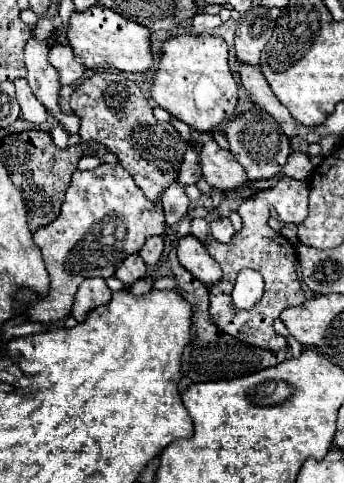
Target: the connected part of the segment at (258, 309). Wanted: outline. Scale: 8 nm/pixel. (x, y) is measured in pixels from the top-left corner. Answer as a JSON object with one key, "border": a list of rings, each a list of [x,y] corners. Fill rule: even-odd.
{"border":[[[257,194],[249,200],[245,200],[237,212],[243,216],[243,230],[235,232],[235,236],[227,244],[211,240],[211,244],[207,246],[209,254],[221,264],[221,270],[223,270],[223,280],[209,288],[209,298],[211,298],[209,316],[217,328],[221,328],[223,332],[227,332],[235,338],[241,338],[247,344],[267,348],[267,350],[283,350],[287,346],[287,340],[273,330],[273,322],[279,318],[279,314],[287,306],[299,306],[305,302],[301,282],[297,276],[297,268],[295,268],[295,264],[297,264],[295,250],[287,238],[283,238],[281,234],[273,232],[267,226],[269,206],[265,204],[263,198],[257,198]],[[243,268],[253,268],[253,270],[261,272],[265,278],[265,294],[249,310],[237,310],[231,300],[231,290],[233,290],[235,278]]]}

